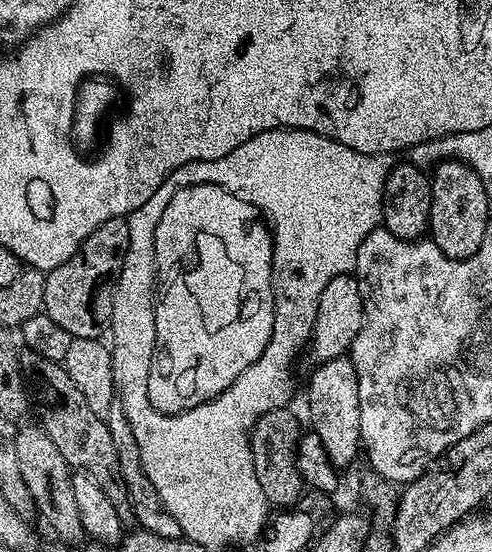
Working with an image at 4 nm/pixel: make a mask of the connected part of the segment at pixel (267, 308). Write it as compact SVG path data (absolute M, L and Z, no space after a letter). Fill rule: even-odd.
M181 186L174 192L156 231L156 280L158 290L159 330L155 350L159 354L172 354L172 346L204 346L216 364L200 364L202 370L220 366L224 372L194 372L176 376L180 386L151 386L146 384L150 404L160 414L180 414L198 404L214 400L226 392L266 352L270 332L274 332L274 296L272 295L272 246L273 233L262 214L246 200L234 196L220 186Z

